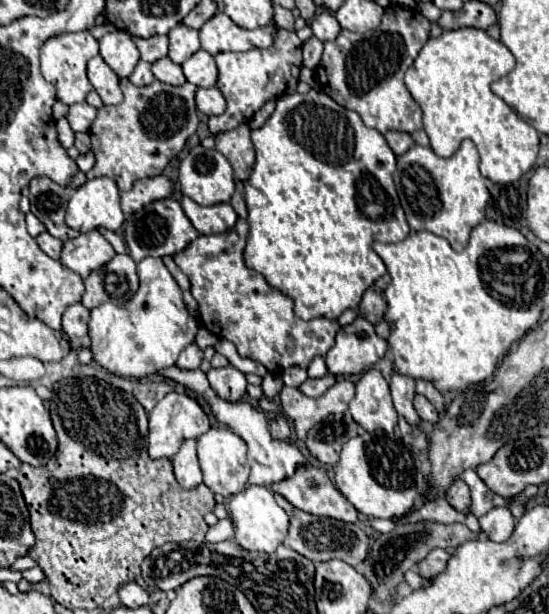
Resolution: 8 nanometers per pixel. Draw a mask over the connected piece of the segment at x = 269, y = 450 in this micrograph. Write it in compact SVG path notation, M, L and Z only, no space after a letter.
M171 366L169 370L163 370L161 372L165 378L171 378L199 394L203 394L207 398L207 402L211 404L213 408L213 414L217 416L219 422L227 424L237 436L241 436L247 444L247 462L251 466L251 476L249 476L249 482L251 484L265 484L269 486L271 482L281 482L289 476L295 474L295 470L299 466L305 466L309 460L299 452L297 446L289 444L289 442L273 442L271 434L269 434L269 424L263 416L263 412L259 412L255 406L247 404L247 402L225 402L221 398L217 398L217 394L213 394L213 390L209 390L209 382L207 382L207 376L201 372L201 370L177 370L177 366Z

